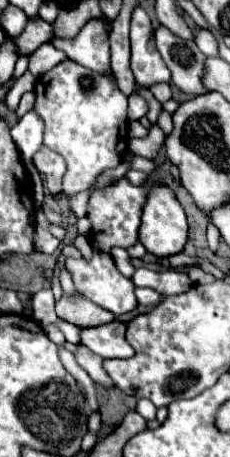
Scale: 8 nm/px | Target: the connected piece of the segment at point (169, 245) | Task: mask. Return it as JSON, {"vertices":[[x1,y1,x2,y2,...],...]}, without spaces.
{"vertices":[[156,185,148,189,146,203,142,207,142,223,140,223,140,243,154,253,156,257,168,257,180,253,184,249,188,237,188,223,182,205,178,203,174,191,164,185]]}

